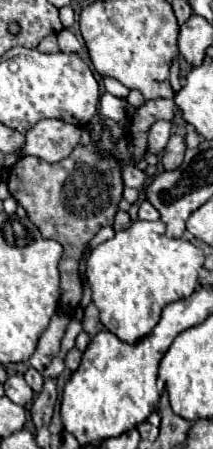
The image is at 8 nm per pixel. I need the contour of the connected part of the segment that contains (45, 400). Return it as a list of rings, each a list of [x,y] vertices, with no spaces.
[[[55,377],[45,379],[45,387],[39,393],[39,397],[35,399],[33,407],[31,407],[31,419],[35,423],[37,429],[41,429],[43,425],[49,425],[51,415],[53,415],[53,407],[57,401],[57,385],[55,385]]]

